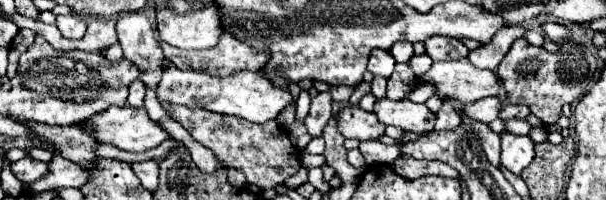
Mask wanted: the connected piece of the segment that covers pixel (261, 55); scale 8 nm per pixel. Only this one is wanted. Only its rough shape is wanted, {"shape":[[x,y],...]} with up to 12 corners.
{"shape":[[227,35],[209,51],[159,41],[177,69],[231,75],[261,71],[271,53]]}

